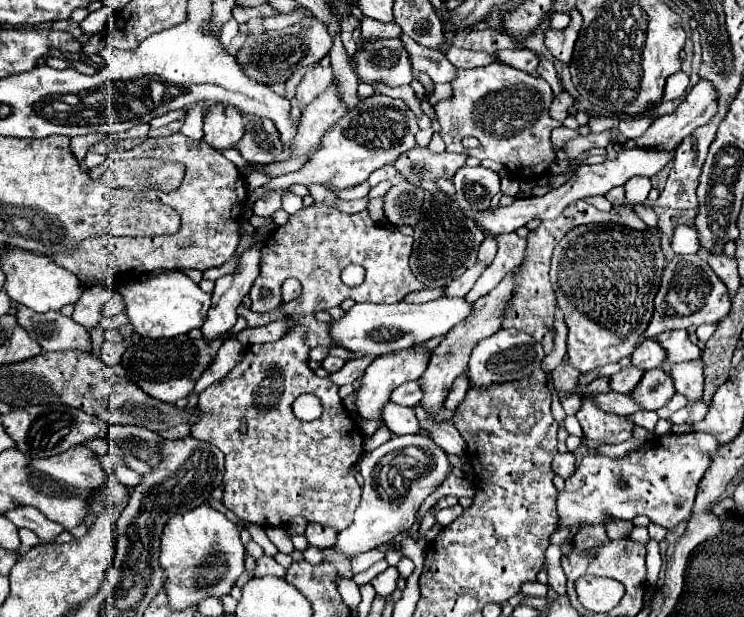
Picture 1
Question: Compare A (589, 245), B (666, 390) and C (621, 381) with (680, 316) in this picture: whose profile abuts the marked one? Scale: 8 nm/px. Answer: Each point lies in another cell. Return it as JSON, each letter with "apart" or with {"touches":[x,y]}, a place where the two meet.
{"A":{"touches":[653,301]},"B":"apart","C":"apart"}

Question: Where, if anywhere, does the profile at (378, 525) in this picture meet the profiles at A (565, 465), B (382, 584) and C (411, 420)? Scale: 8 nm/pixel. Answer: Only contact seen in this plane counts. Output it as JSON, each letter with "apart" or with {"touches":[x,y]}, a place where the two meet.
{"A":"apart","B":"apart","C":{"touches":[406,434]}}

